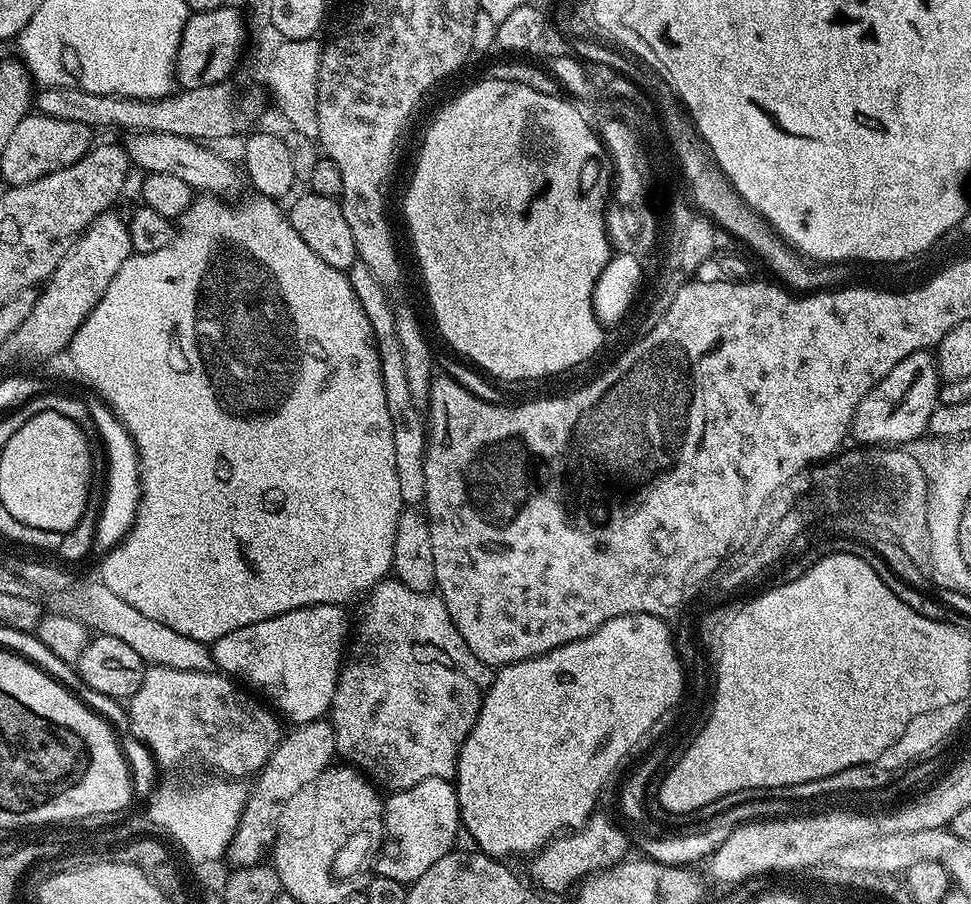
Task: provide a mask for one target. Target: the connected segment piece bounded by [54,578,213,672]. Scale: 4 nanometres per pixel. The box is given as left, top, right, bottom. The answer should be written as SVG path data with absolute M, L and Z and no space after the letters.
M92 578L85 584L73 583L62 592L55 593L55 611L66 614L66 618L78 618L93 633L102 636L122 638L126 646L131 646L145 665L170 666L174 670L190 670L191 672L206 672L213 667L212 654L209 645L201 640L186 638L186 634L178 634L178 630L170 630L170 626L162 626L154 618L146 618L139 610L134 610L130 602L122 602L110 586Z

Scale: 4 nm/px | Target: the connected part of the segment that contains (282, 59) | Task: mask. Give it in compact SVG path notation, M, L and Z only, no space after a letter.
M315 37L279 41L266 72L269 95L272 94L281 114L290 124L288 126L311 140L316 140L318 134L317 78L322 46L317 42Z

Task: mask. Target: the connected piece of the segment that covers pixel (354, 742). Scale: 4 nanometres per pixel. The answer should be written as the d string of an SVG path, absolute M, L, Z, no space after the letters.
M385 578L379 580L363 600L360 617L354 620L354 631L330 709L339 759L362 772L381 789L388 788L389 793L410 790L410 786L418 786L418 782L426 782L426 778L452 780L460 748L492 685L493 669L474 658L439 595L410 590L410 586L398 579Z

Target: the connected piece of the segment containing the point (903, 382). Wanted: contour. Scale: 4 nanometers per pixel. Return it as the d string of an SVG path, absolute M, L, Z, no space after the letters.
M931 351L915 352L910 358L902 358L902 362L858 402L850 429L851 439L860 446L901 446L921 439L928 432L930 414L940 398L941 383L936 357Z

